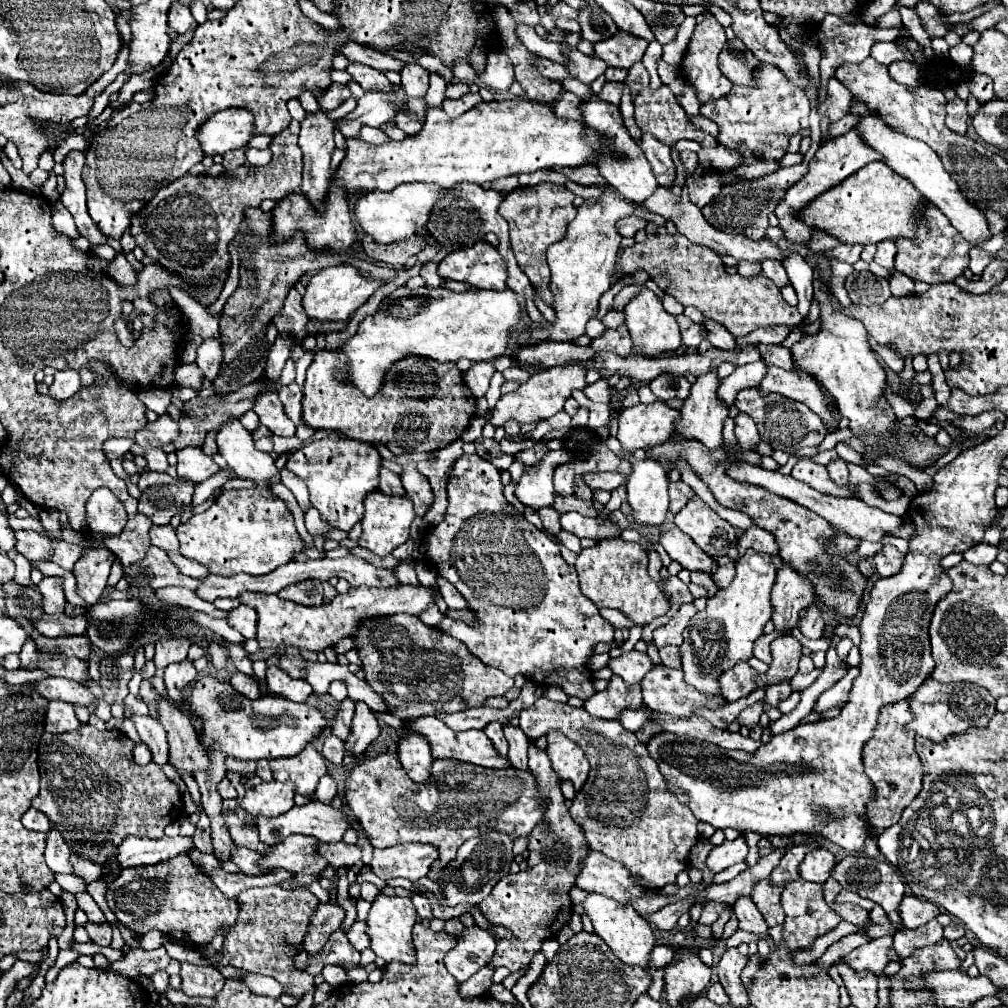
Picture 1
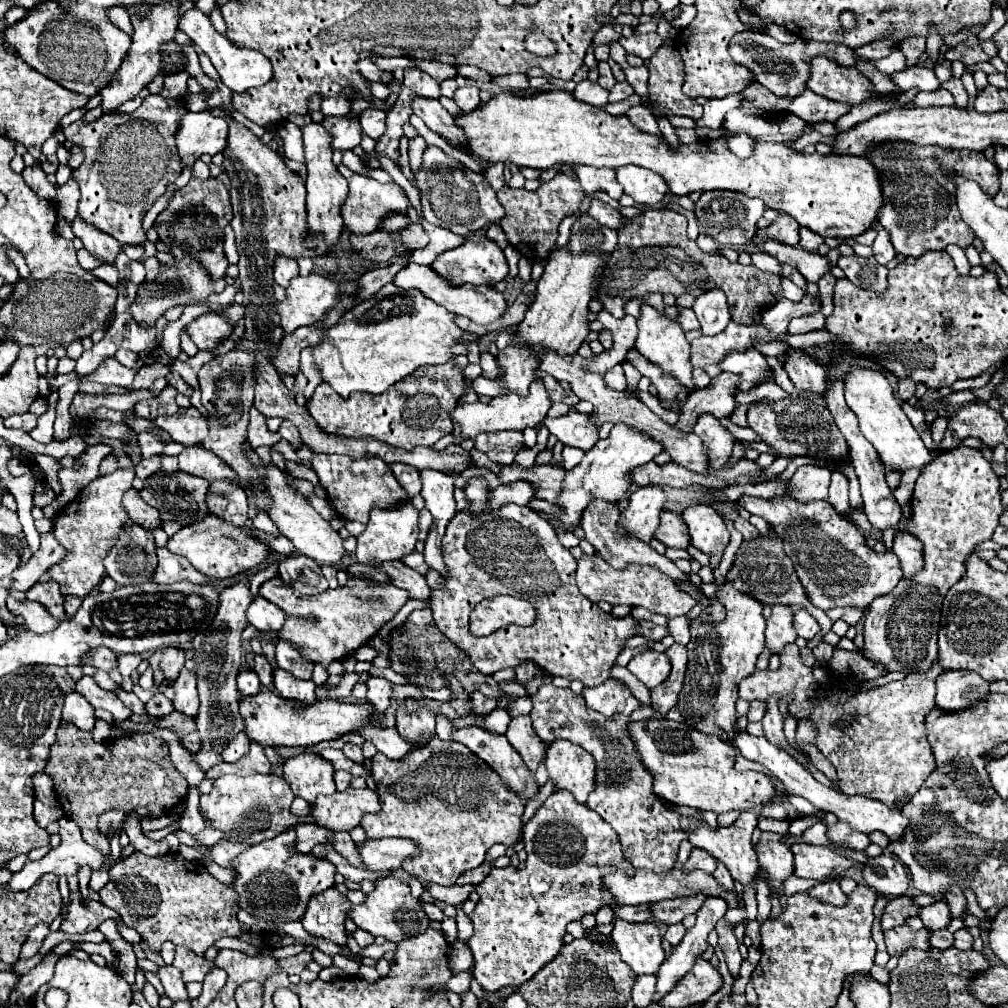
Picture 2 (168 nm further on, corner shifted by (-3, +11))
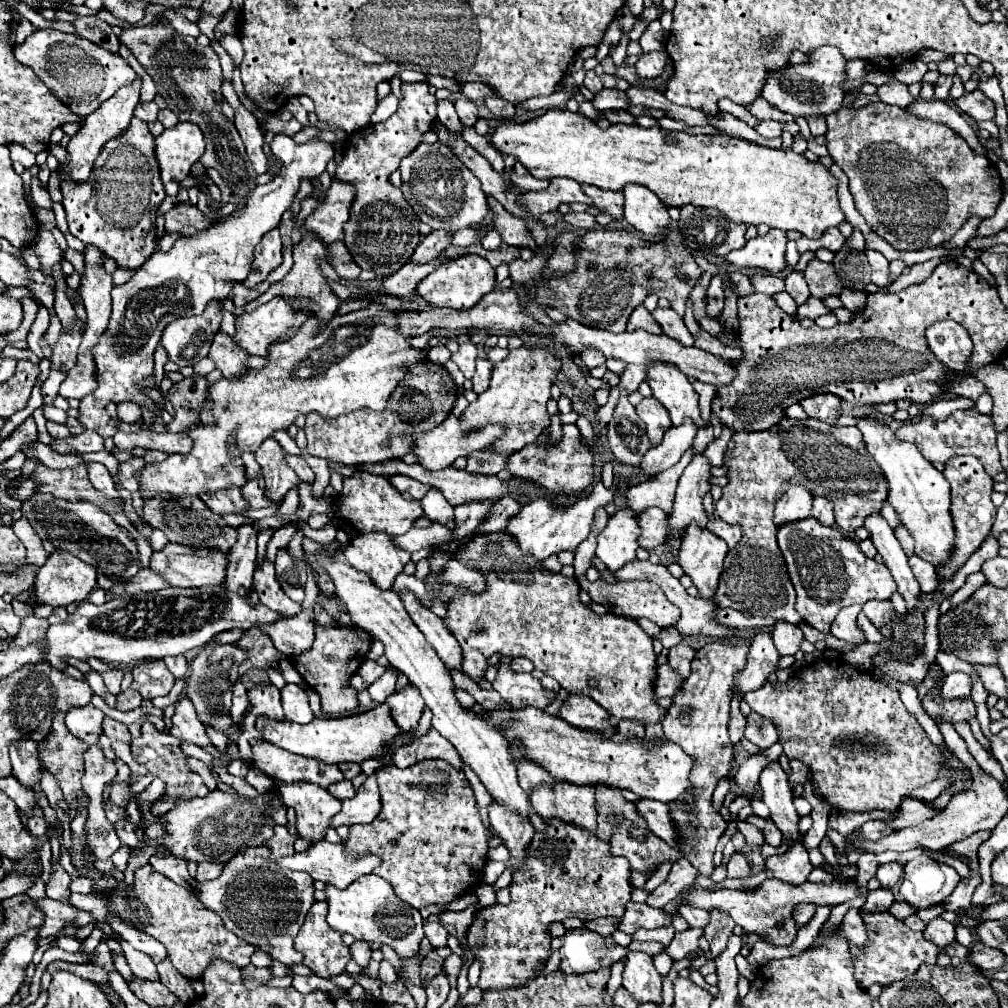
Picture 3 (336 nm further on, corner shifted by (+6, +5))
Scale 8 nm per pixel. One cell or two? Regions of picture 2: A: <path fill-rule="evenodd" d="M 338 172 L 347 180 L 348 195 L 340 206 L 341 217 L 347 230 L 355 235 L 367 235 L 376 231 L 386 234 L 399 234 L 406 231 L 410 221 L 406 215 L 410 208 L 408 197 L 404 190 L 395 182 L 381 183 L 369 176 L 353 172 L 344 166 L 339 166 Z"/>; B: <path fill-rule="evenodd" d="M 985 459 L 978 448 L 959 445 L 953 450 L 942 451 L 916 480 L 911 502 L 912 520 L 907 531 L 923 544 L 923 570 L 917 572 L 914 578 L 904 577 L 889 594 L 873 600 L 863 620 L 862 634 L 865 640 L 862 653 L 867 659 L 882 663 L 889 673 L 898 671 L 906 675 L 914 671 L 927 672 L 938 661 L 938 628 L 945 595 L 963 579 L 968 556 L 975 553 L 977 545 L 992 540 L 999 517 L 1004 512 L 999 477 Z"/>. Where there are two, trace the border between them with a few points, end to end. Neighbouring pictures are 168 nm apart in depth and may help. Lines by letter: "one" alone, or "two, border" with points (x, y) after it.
A: two, border (406, 213), (399, 211), (390, 212), (377, 225), (378, 230)
B: one

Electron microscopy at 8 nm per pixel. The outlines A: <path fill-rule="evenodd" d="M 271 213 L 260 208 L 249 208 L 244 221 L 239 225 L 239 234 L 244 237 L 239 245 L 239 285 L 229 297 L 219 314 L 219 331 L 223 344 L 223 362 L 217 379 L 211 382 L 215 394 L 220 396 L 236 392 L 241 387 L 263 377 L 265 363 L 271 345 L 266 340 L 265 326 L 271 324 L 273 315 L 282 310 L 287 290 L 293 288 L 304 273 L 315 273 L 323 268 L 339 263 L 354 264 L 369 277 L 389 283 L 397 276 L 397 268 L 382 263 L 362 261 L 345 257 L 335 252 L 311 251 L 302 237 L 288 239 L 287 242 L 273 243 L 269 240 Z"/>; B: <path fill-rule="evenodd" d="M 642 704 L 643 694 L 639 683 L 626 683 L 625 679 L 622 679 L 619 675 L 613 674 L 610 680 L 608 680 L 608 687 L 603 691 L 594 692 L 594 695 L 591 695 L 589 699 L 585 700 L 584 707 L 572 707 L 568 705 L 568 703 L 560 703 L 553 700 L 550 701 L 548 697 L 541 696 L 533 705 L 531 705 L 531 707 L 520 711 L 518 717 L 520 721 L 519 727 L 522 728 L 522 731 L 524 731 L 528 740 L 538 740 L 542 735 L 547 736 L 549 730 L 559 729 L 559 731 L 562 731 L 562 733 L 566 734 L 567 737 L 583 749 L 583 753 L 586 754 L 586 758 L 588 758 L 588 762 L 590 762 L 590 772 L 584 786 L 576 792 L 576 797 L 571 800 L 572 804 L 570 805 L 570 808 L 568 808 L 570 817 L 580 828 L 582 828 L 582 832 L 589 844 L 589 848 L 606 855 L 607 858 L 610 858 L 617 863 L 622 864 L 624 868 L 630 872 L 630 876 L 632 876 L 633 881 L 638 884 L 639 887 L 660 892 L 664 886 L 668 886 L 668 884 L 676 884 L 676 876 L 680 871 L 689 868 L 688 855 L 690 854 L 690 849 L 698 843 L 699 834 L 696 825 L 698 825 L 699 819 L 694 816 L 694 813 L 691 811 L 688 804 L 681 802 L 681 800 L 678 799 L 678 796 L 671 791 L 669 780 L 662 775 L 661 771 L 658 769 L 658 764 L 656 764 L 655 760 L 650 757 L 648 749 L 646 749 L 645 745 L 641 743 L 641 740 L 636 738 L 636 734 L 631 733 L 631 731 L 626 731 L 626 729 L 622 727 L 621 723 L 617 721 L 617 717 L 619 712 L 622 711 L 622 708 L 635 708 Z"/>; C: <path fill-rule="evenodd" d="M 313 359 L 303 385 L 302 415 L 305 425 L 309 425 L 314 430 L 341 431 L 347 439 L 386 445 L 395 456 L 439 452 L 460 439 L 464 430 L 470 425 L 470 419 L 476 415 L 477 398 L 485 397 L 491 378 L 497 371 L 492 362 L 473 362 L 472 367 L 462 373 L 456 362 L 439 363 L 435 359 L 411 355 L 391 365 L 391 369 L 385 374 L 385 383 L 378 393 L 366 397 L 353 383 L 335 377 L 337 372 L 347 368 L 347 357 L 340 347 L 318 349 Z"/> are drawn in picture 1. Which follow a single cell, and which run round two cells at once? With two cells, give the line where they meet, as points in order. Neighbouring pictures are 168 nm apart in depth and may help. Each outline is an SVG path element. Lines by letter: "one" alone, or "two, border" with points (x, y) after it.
A: one
B: two, border (584, 707), (594, 717), (616, 719)
C: two, border (463, 373), (462, 377), (466, 386), (476, 398)

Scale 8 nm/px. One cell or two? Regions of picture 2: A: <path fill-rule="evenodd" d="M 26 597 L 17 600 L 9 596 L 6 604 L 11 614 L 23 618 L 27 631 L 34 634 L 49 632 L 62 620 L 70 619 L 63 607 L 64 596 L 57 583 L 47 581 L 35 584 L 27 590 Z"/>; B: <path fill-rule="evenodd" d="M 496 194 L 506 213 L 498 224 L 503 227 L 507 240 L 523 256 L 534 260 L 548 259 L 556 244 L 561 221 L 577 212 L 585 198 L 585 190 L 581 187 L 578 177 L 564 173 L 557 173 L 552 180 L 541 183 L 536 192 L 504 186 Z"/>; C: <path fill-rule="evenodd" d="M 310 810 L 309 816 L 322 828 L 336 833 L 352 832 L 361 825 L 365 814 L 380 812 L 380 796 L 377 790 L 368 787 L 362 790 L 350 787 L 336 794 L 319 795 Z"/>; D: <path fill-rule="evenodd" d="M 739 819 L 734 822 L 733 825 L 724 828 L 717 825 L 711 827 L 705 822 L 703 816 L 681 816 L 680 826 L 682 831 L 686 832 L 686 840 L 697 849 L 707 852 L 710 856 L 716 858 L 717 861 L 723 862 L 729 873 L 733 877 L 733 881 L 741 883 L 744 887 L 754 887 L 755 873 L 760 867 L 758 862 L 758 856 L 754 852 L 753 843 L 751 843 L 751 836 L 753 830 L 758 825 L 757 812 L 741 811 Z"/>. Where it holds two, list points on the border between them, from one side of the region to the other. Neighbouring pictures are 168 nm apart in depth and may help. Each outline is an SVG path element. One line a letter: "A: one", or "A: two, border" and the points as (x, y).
A: two, border (27, 599), (37, 601), (53, 617), (58, 618), (66, 615)
B: one
C: one
D: one

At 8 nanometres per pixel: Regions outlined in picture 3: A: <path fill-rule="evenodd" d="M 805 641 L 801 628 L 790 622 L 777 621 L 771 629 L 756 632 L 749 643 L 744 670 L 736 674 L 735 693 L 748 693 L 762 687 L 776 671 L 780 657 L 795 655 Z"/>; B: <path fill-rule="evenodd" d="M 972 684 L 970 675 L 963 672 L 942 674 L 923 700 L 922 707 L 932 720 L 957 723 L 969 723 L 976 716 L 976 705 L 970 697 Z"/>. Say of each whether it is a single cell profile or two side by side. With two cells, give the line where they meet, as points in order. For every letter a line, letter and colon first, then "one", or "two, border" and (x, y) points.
A: two, border (770, 629), (771, 640), (780, 656)
B: two, border (938, 684), (938, 693), (944, 698), (969, 697)

